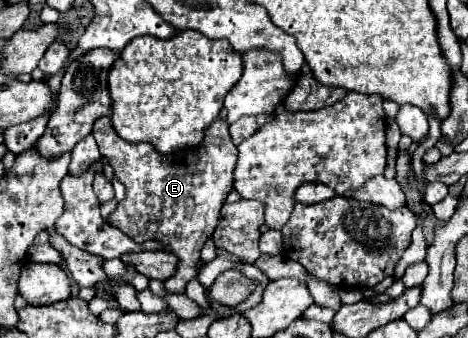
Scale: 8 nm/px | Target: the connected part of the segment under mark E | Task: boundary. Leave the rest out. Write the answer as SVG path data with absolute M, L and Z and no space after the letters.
M107 115L95 121L93 137L101 155L115 169L117 179L127 189L125 199L111 213L109 221L133 241L157 239L165 245L165 251L175 253L181 263L177 273L163 285L167 293L185 293L187 281L197 277L199 251L213 233L223 201L233 189L237 147L231 143L229 123L225 119L211 123L211 127L205 130L205 139L201 143L205 149L201 153L181 151L169 157L157 153L149 143L129 145L127 141L121 141Z

